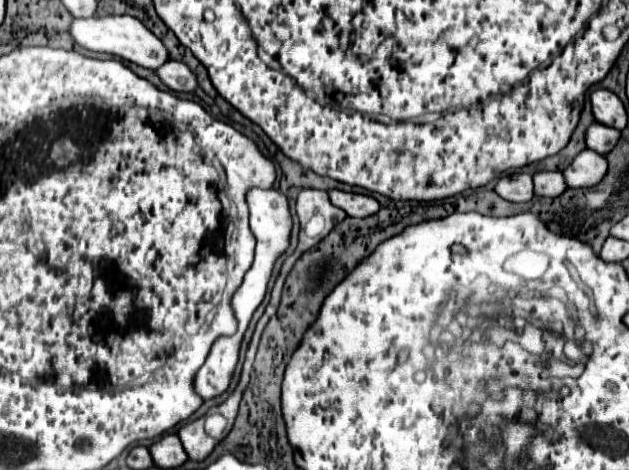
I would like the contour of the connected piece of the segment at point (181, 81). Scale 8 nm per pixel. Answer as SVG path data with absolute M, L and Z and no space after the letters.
M169 60L157 70L161 82L175 92L193 92L197 88L197 76L183 64Z

